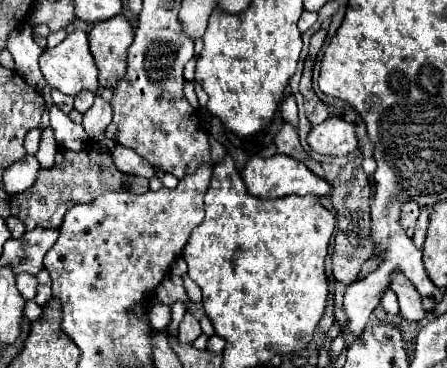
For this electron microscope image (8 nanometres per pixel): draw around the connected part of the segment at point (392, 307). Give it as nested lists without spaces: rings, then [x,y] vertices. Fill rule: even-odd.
[[[387,289],[387,291],[383,293],[383,297],[381,297],[381,307],[383,307],[389,315],[397,315],[397,313],[399,313],[397,295],[395,295],[391,289]]]

